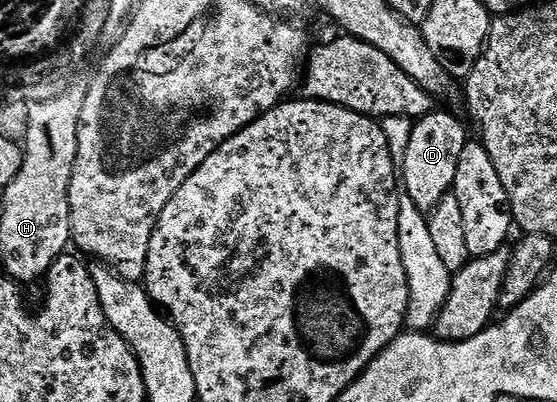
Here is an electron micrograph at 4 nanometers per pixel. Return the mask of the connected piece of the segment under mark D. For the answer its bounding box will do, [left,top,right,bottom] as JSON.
[399,109,466,211]

